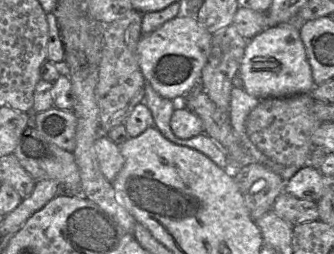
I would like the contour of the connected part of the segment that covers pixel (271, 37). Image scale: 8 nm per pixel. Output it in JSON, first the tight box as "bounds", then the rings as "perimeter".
{"bounds":[238,22,315,99],"perimeter":[[[292,22],[281,23],[263,30],[249,40],[238,74],[243,80],[243,89],[258,99],[311,94],[315,82],[300,36],[300,25]]]}

